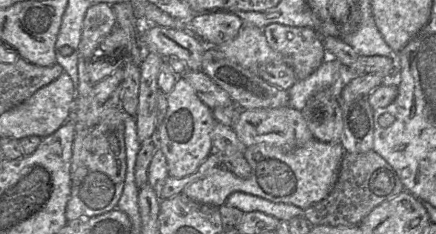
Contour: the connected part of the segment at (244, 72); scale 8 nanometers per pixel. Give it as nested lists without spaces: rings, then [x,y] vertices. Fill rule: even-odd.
[[[206,47],[202,56],[201,71],[226,91],[240,109],[253,110],[289,106],[287,90],[279,89],[267,83],[257,74],[230,60],[215,47]]]

